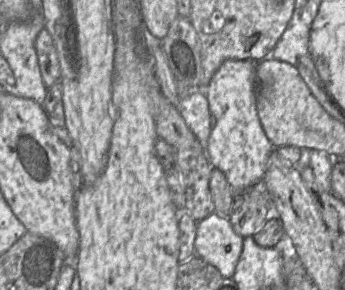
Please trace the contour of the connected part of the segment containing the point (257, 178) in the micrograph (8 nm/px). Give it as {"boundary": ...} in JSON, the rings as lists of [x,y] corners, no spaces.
{"boundary":[[[225,60],[204,89],[209,110],[215,120],[206,153],[212,166],[225,174],[235,194],[241,194],[263,180],[268,158],[275,149],[263,130],[257,112],[258,62],[260,61]]]}

